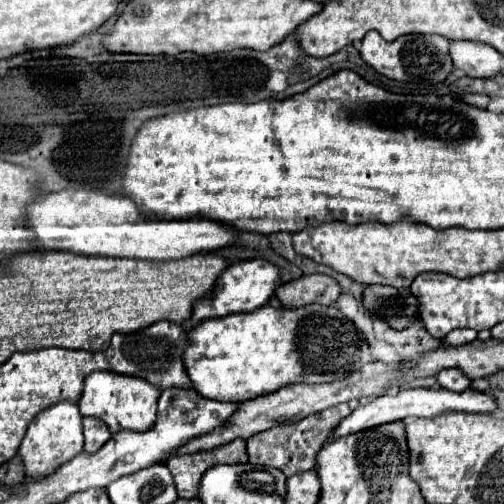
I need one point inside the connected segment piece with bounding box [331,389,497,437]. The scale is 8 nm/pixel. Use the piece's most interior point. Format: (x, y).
(420, 402)

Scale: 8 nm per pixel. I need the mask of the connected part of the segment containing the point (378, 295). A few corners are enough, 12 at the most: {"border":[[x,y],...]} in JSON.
{"border":[[363,289],[365,309],[401,331],[421,321],[409,289]]}

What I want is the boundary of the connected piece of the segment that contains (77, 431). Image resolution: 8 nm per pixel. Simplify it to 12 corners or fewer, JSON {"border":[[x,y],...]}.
{"border":[[77,403],[31,421],[21,441],[27,475],[41,477],[83,449]]}

